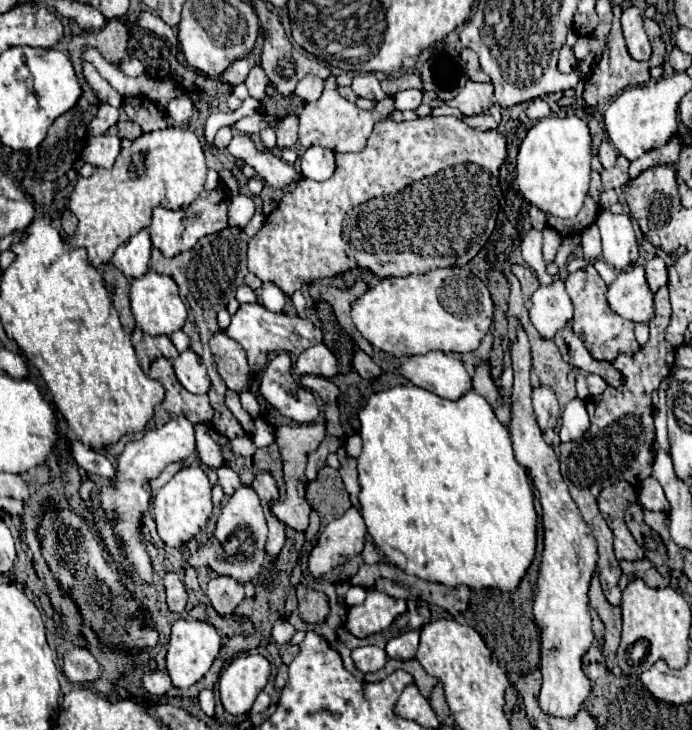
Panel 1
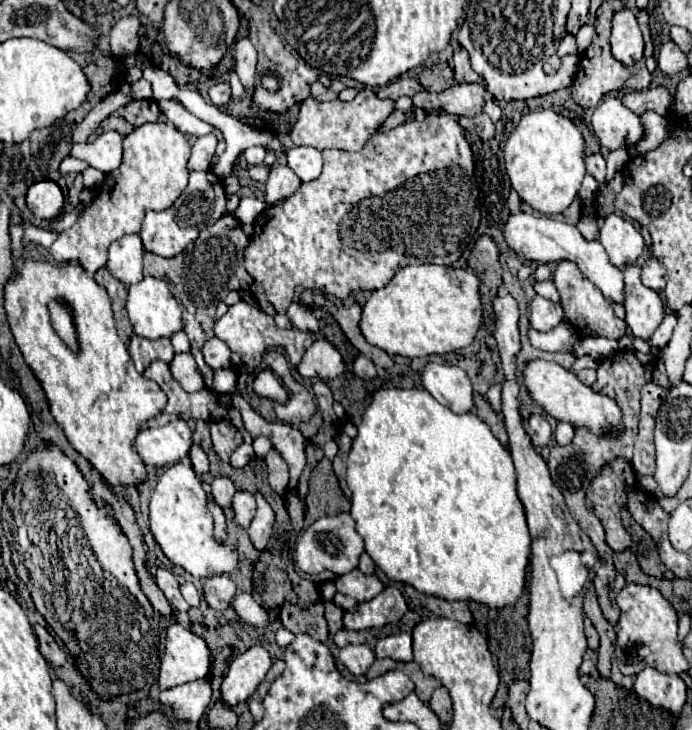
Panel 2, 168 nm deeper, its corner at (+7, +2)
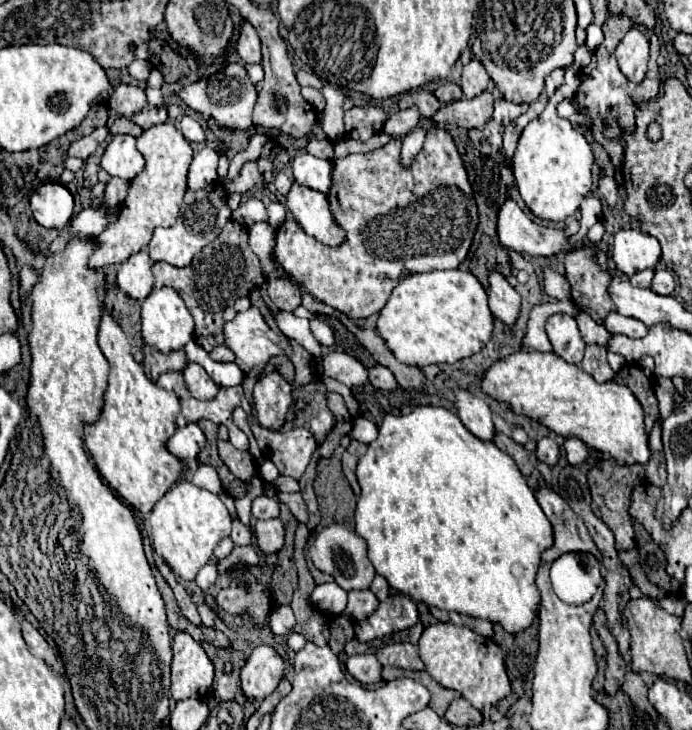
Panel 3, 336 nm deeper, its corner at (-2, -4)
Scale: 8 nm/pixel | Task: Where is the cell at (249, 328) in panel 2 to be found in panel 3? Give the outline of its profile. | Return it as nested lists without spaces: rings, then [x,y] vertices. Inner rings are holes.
[[[251,306],[249,310],[245,310],[245,312],[239,312],[231,322],[227,322],[225,324],[225,346],[229,346],[231,350],[233,350],[233,354],[235,354],[235,364],[245,372],[245,376],[249,376],[249,378],[259,378],[261,374],[263,374],[263,370],[265,370],[265,364],[269,362],[269,358],[271,356],[277,356],[277,354],[285,354],[291,362],[293,362],[293,366],[295,368],[295,378],[299,376],[301,380],[303,380],[303,385],[313,381],[316,379],[317,374],[310,374],[311,368],[315,368],[315,373],[317,372],[317,362],[311,354],[301,346],[301,344],[297,344],[295,340],[287,340],[283,334],[277,334],[277,332],[273,332],[269,326],[267,326],[267,322],[263,320],[263,316],[261,316],[261,312],[255,308],[255,306]]]

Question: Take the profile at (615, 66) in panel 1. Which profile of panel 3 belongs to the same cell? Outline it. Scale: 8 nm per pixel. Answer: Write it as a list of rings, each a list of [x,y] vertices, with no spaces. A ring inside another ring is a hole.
[[[609,16],[607,22],[603,24],[603,34],[605,34],[605,40],[601,42],[601,46],[593,52],[593,58],[591,58],[591,64],[589,66],[583,66],[577,76],[581,80],[577,92],[575,92],[575,102],[579,106],[579,112],[585,114],[591,124],[593,124],[593,138],[607,150],[611,162],[615,168],[621,166],[621,156],[623,156],[623,148],[617,140],[605,140],[601,128],[603,128],[603,120],[605,118],[617,118],[619,124],[623,128],[633,128],[635,124],[635,118],[633,118],[633,112],[637,110],[639,104],[643,102],[649,102],[657,96],[659,92],[659,84],[661,84],[661,76],[659,76],[659,68],[657,68],[657,56],[659,56],[659,40],[657,36],[653,34],[651,36],[651,64],[649,64],[649,70],[647,70],[647,76],[641,84],[633,84],[629,82],[619,66],[617,66],[617,60],[615,60],[615,48],[617,44],[622,40],[627,31],[633,26],[633,23],[627,16]]]

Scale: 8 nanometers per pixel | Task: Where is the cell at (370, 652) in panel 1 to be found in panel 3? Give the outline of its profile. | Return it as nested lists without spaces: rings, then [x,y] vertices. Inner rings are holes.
[[[357,654],[357,656],[349,656],[347,664],[345,664],[347,672],[359,680],[361,684],[377,684],[381,682],[381,664],[375,658],[375,654]]]

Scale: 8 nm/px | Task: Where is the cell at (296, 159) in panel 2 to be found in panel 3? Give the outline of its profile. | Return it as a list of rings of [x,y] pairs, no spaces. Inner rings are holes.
[[[303,152],[293,158],[291,170],[297,184],[307,186],[311,190],[319,190],[323,194],[329,192],[331,188],[331,162],[329,160]]]

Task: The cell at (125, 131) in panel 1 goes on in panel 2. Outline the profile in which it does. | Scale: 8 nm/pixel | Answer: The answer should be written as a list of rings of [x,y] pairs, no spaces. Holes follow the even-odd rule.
[[[112,114],[110,118],[106,118],[104,128],[106,128],[106,130],[116,130],[120,136],[128,136],[128,134],[134,130],[134,126],[128,124],[120,114]]]

